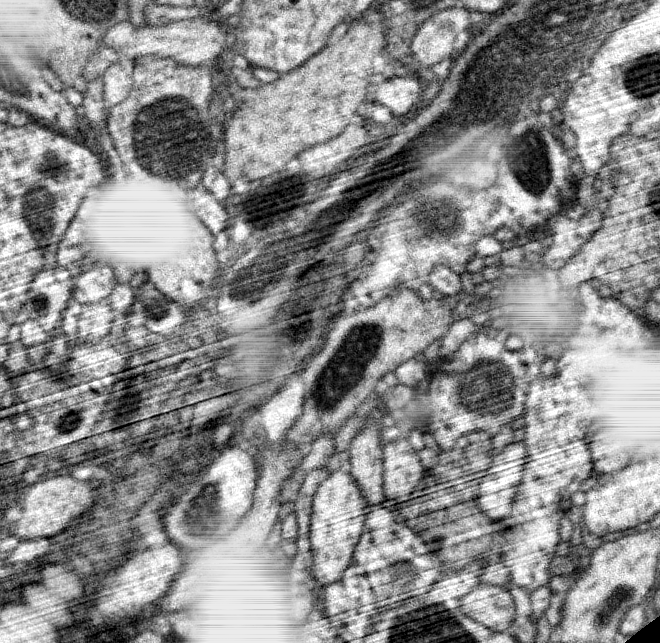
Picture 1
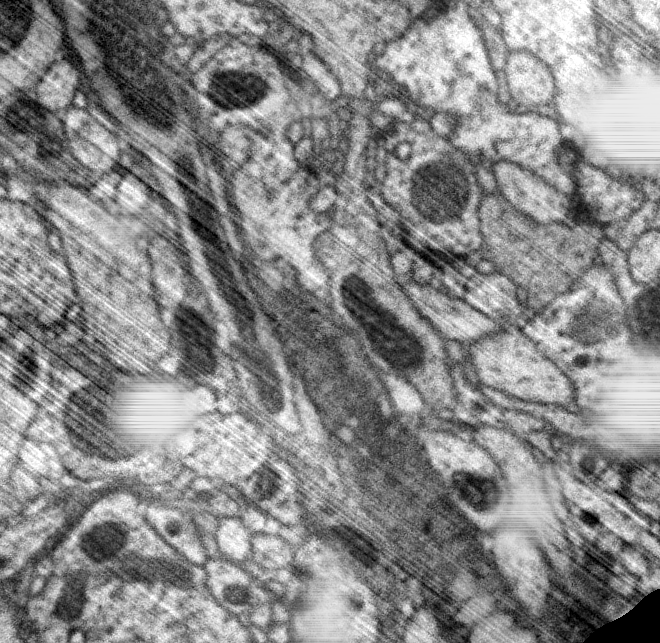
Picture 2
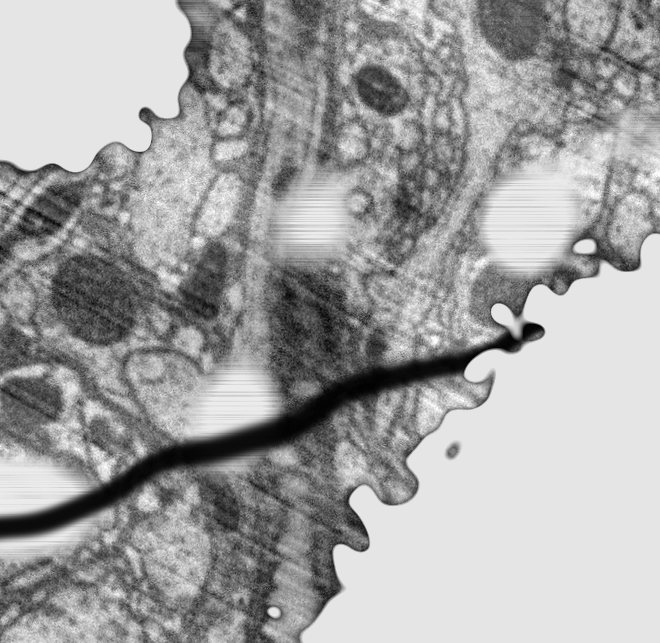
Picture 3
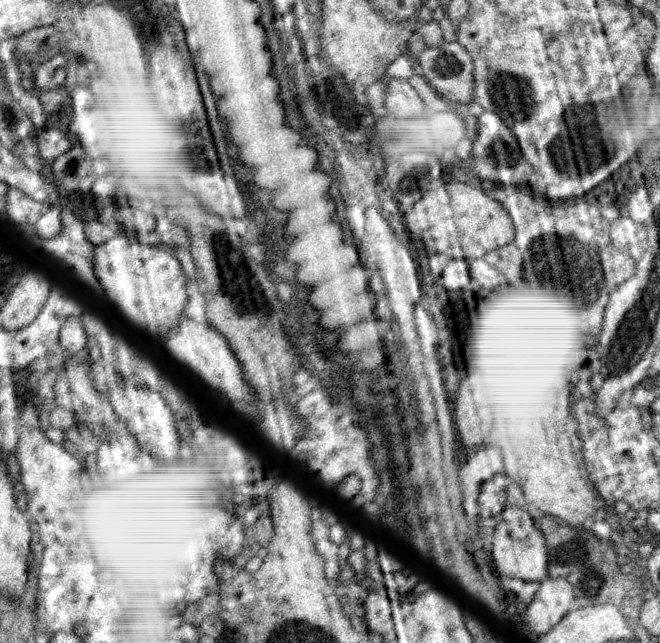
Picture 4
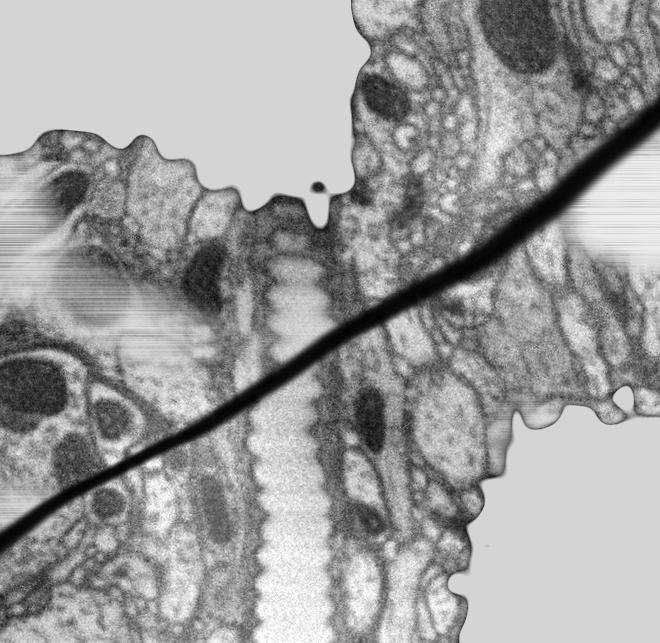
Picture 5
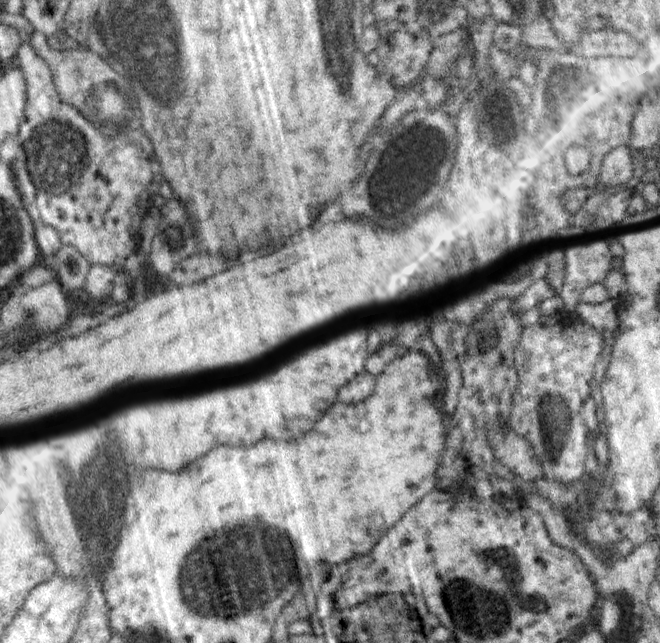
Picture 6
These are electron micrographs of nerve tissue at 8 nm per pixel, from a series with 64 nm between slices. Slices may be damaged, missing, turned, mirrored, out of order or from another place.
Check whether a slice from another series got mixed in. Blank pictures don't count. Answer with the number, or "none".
6

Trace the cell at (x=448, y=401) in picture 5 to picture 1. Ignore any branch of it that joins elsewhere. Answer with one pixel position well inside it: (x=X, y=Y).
(x=336, y=521)

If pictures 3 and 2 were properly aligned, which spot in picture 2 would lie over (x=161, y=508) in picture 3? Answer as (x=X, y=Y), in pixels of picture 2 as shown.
(x=309, y=586)

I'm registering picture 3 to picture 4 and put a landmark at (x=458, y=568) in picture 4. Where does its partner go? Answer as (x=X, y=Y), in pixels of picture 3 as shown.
(x=287, y=70)

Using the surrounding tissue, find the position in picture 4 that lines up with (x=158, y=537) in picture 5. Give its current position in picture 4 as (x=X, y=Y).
(x=380, y=54)

